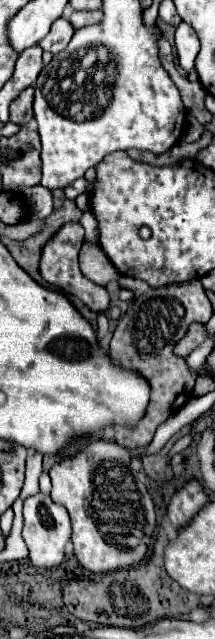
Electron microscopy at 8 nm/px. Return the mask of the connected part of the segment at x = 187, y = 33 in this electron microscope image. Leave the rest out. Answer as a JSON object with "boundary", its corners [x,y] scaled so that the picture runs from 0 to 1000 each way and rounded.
{"boundary":[[[842,34],[823,41],[814,50],[814,75],[823,75],[823,88],[833,88],[833,100],[860,113],[888,113],[907,106],[907,91],[926,85],[926,63],[907,56],[907,47]]]}

